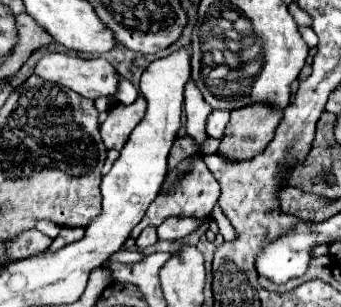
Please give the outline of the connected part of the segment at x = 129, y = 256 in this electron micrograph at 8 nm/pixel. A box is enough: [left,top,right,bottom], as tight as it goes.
[110,249,146,263]

